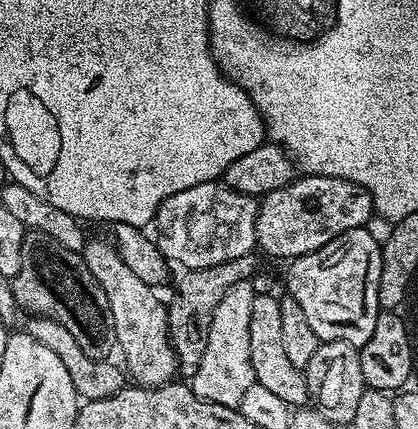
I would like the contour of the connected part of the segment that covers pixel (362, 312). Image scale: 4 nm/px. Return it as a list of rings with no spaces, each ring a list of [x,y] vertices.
[[[369,226],[348,229],[328,245],[289,260],[285,294],[300,305],[312,333],[321,342],[348,341],[348,345],[360,349],[376,329],[382,243],[370,230]]]

